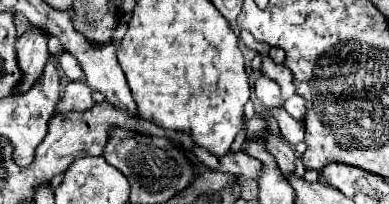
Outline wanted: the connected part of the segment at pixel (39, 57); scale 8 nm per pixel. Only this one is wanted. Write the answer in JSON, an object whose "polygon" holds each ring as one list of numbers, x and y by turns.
{"polygon":[[32,28,28,32,24,32,18,40,16,40,16,56,18,56,18,66,22,68,22,82,18,86,18,92,26,92,36,78,42,74,44,64,48,60,48,38,50,34,46,34,44,30]]}

